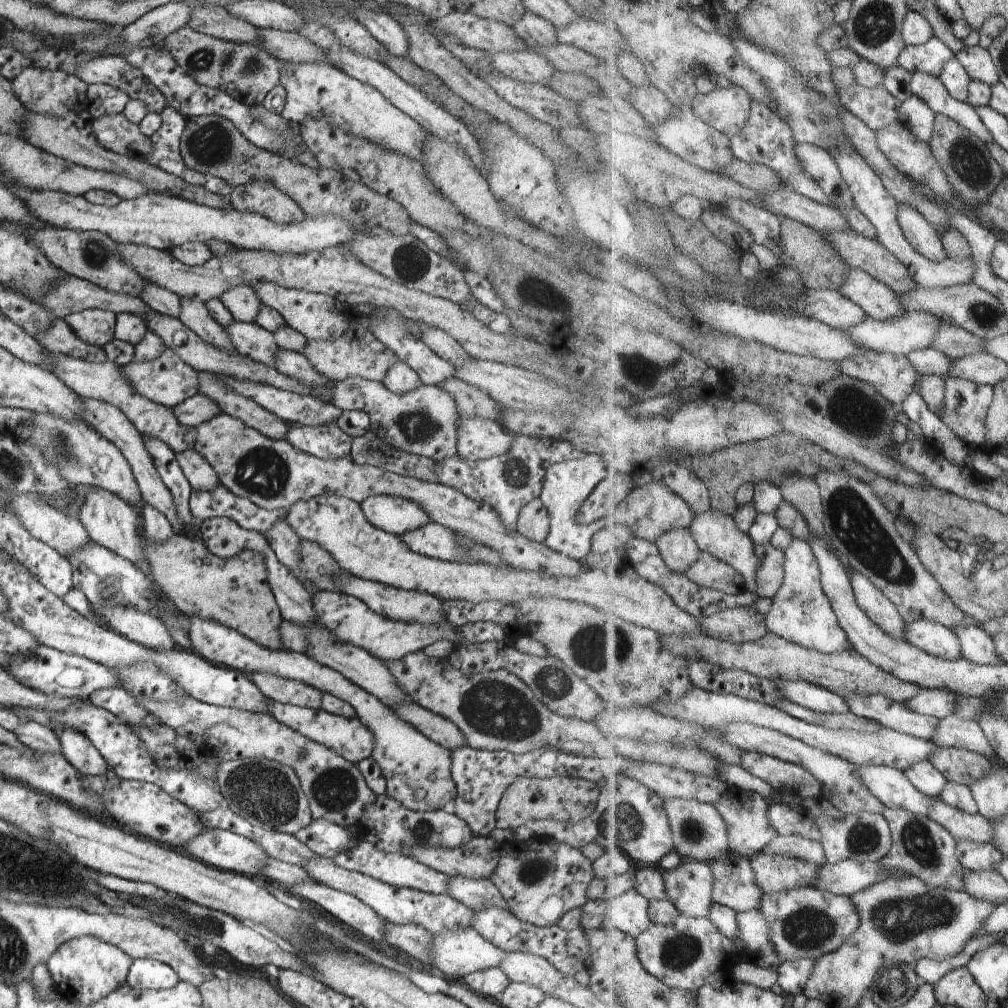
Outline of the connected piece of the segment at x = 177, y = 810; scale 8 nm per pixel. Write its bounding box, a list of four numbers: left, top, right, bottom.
[82,771,210,849]

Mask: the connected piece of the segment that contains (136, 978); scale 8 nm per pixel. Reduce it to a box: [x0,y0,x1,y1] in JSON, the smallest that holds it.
[127,959,179,990]

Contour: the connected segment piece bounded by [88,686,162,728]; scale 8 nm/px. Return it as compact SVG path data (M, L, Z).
M112 686L112 688L96 690L90 694L88 700L97 707L105 708L108 712L120 717L132 728L162 726L157 716L148 712L146 708L142 708L142 704L138 704L135 698L122 687Z

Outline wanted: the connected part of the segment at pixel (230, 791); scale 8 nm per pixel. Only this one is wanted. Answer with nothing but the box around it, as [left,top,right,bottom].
[215,758,312,835]

